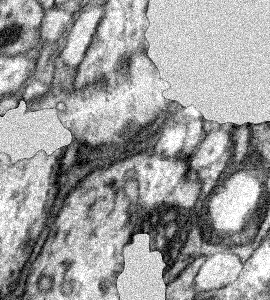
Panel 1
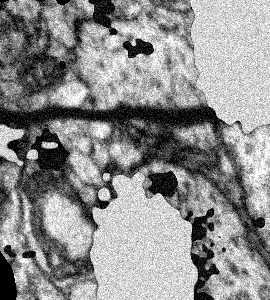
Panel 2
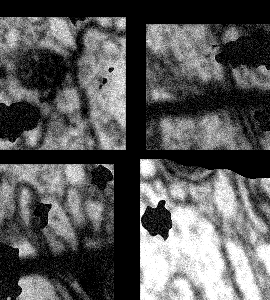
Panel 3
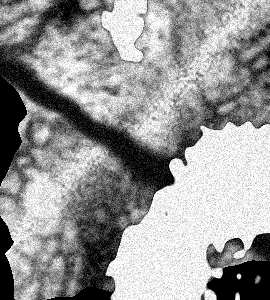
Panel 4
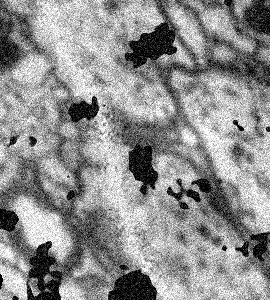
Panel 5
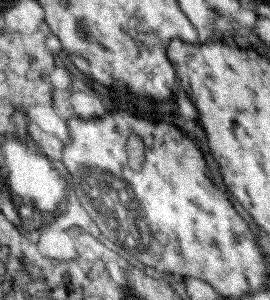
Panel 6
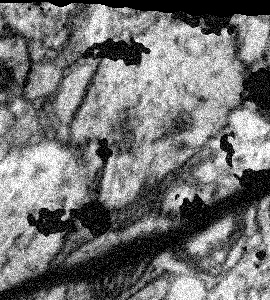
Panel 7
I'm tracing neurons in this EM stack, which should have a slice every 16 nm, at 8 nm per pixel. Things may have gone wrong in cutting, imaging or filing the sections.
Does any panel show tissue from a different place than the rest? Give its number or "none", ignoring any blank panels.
4

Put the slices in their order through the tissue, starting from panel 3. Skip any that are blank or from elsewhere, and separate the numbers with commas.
3, 1, 2, 7, 6, 5

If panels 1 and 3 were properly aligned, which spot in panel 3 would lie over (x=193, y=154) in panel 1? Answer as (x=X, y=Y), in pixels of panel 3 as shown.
(x=73, y=223)

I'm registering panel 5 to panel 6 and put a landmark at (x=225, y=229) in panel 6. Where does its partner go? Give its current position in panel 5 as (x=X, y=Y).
(x=233, y=257)

